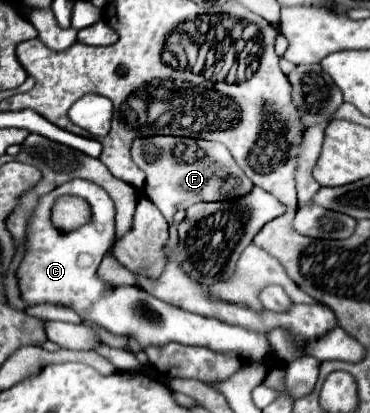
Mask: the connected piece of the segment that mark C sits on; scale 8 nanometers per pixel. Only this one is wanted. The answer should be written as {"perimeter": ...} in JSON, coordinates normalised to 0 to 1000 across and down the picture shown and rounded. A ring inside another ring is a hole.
{"perimeter":[[[192,436],[192,441],[176,441],[170,450],[149,455],[143,465],[111,475],[111,484],[100,489],[84,528],[73,533],[73,571],[68,571],[73,615],[62,620],[62,634],[57,634],[51,659],[46,659],[46,692],[51,692],[51,707],[57,707],[57,726],[73,741],[154,736],[154,741],[197,746],[219,765],[224,780],[235,780],[246,789],[262,789],[262,794],[284,794],[289,804],[300,804],[311,814],[354,818],[381,838],[381,847],[392,847],[397,838],[446,838],[457,828],[505,828],[505,833],[527,833],[527,838],[559,838],[559,843],[576,843],[586,852],[614,847],[614,852],[657,857],[662,872],[673,867],[684,877],[700,877],[700,847],[711,838],[727,838],[727,828],[705,809],[695,809],[695,804],[684,809],[673,799],[657,799],[646,789],[624,789],[624,785],[608,785],[608,780],[592,780],[592,775],[559,775],[559,770],[549,770],[538,760],[516,760],[505,751],[462,741],[451,731],[435,731],[419,717],[408,717],[408,712],[397,712],[386,702],[370,702],[359,692],[300,692],[284,678],[273,678],[268,663],[262,663],[262,649],[268,649],[278,620],[305,596],[305,586],[311,586],[311,504],[305,504],[305,489],[300,489],[295,470],[278,455],[268,455],[262,446],[251,446],[241,436]],[[170,470],[219,475],[241,494],[251,494],[251,533],[241,542],[208,552],[203,562],[181,562],[181,567],[154,562],[143,552],[138,533],[132,533],[143,489]]]}

